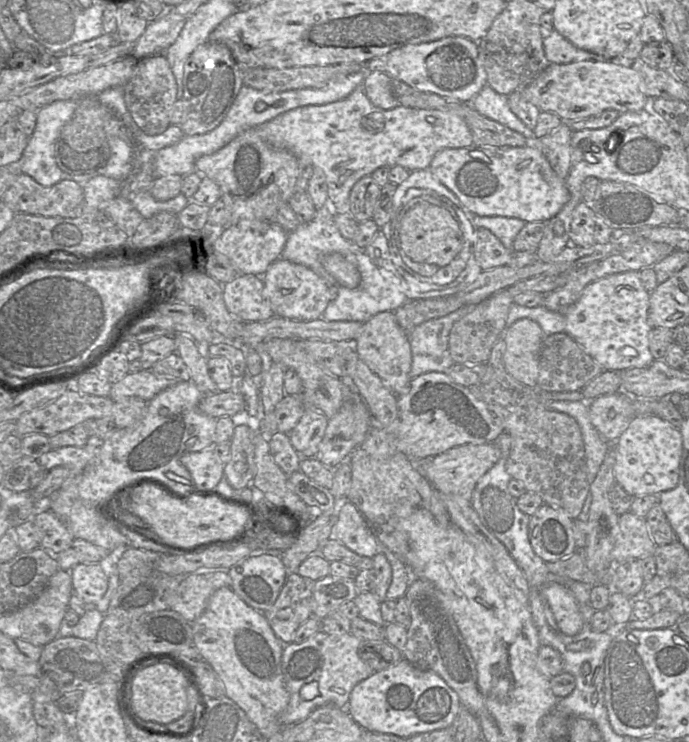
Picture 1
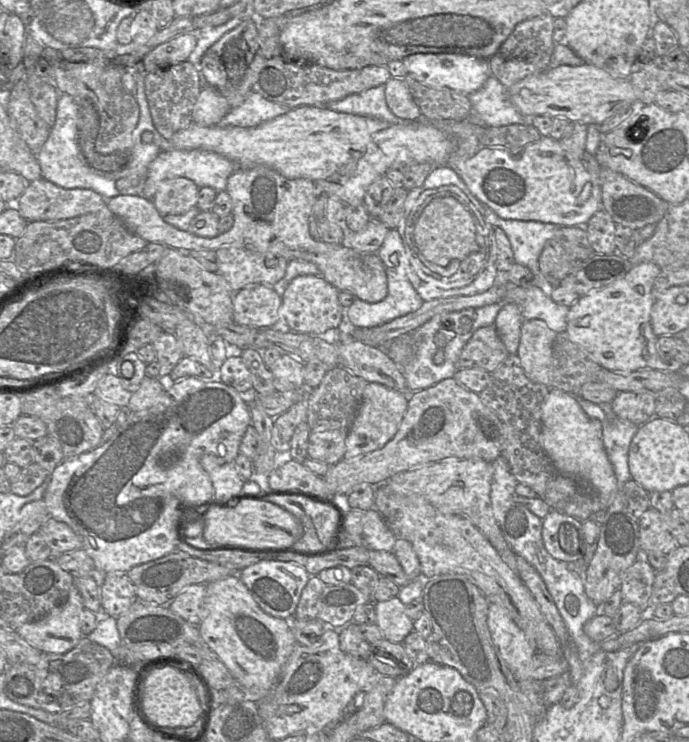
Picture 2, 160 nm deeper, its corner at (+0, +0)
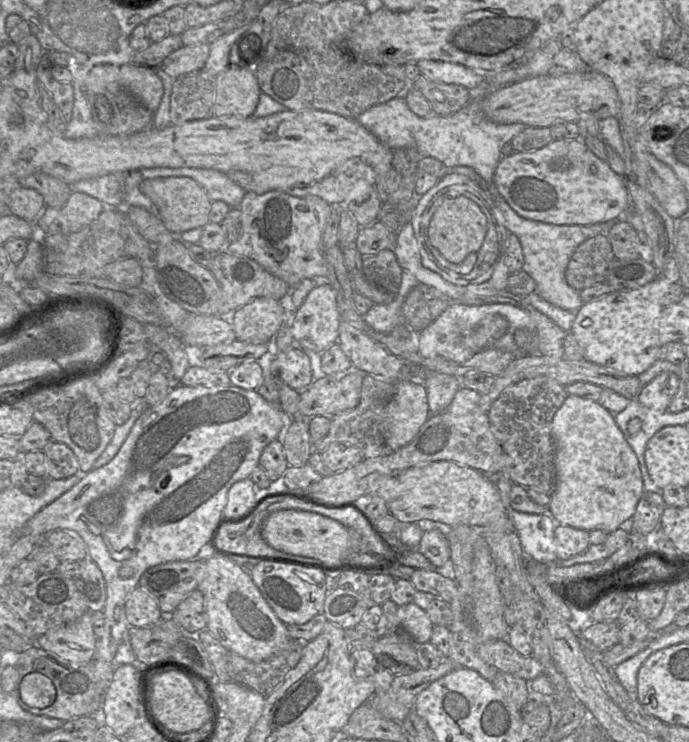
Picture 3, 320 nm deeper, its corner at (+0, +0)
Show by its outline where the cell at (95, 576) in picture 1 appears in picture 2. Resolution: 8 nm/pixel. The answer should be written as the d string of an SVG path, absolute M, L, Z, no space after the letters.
M110 572L100 585L102 610L117 619L137 600L135 588L125 572Z

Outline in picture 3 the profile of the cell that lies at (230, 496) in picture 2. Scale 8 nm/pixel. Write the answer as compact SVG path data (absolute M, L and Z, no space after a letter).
M249 478L234 483L227 493L227 503L223 510L226 523L245 519L258 507L258 503L255 485Z

